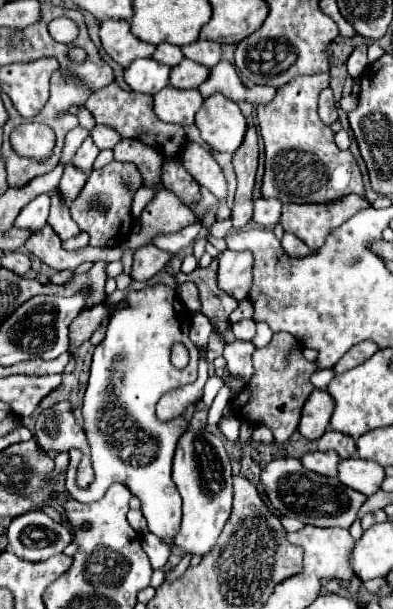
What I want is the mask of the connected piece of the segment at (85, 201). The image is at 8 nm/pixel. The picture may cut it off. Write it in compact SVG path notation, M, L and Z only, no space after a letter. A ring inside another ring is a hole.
M114 160L100 170L92 170L84 190L80 192L80 198L76 198L76 202L72 202L70 206L70 214L74 222L90 236L90 246L104 248L108 244L118 244L124 240L124 236L130 234L132 222L134 222L130 214L130 204L132 204L134 192L140 186L142 186L140 172L132 164Z

